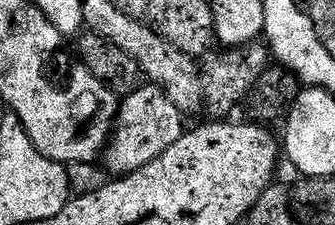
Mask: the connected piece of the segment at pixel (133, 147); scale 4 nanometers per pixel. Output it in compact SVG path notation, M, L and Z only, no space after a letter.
M153 85L139 87L137 91L121 100L114 134L106 144L104 152L105 170L111 176L121 177L130 175L144 165L156 161L156 157L160 157L160 153L172 149L172 145L176 145L176 141L180 141L180 137L184 133L182 123L184 123L184 117L180 113L180 109L176 109L176 105L172 105L172 101L159 87Z

